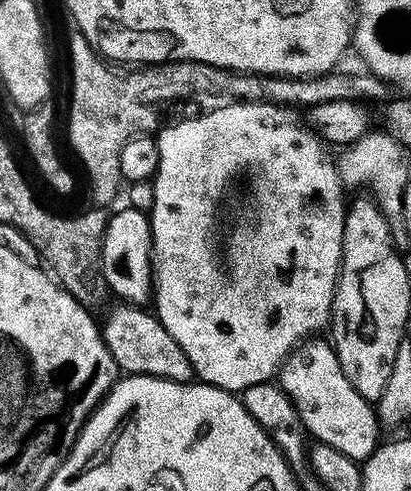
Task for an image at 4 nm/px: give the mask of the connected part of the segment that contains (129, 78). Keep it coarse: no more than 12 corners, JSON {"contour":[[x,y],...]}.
{"contour":[[70,34],[70,146],[99,207],[120,152],[193,94],[291,108],[389,100],[369,72],[287,78],[203,62],[117,74]]}

